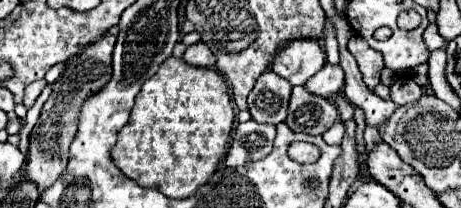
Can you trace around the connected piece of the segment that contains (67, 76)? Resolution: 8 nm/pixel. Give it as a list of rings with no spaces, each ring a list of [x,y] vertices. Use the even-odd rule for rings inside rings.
[[[105,34],[101,40],[93,42],[87,50],[83,50],[83,54],[71,58],[61,78],[55,84],[51,84],[53,92],[49,100],[45,102],[41,116],[29,136],[29,152],[27,152],[27,164],[25,164],[25,176],[27,180],[37,184],[39,192],[45,192],[67,170],[69,144],[73,142],[77,134],[81,106],[87,98],[97,94],[111,80],[111,74],[113,74],[111,56],[113,56],[115,40],[117,40],[115,36]]]

